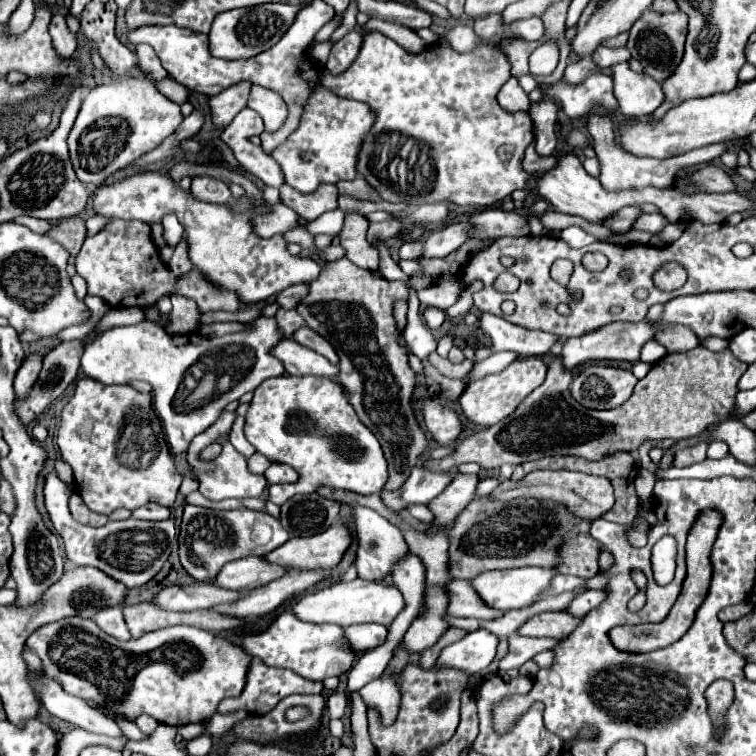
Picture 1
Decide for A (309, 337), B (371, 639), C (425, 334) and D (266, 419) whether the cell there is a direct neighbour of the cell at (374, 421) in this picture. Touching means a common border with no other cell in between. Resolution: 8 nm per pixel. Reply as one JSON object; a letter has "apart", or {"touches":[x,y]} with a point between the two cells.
{"A":{"touches":[326,340]},"B":"apart","C":{"touches":[409,292]},"D":{"touches":[368,428]}}

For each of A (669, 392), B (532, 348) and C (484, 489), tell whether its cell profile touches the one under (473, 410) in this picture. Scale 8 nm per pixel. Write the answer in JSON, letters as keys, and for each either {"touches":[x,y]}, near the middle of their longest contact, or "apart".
{"A":{"touches":[519,404]},"B":{"touches":[533,355]},"C":"apart"}

